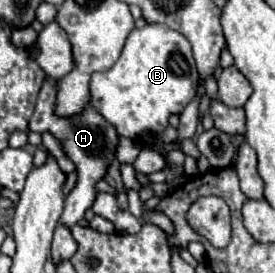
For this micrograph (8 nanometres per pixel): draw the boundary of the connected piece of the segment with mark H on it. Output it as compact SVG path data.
M47 80L41 86L35 112L33 112L31 120L29 120L29 130L31 132L39 132L39 134L43 134L45 130L49 130L61 142L61 148L67 154L67 158L71 158L75 162L75 166L77 166L77 174L79 174L77 186L65 198L65 210L63 210L63 214L59 218L59 222L63 226L71 228L71 226L75 226L83 218L85 210L91 208L91 204L93 204L93 198L97 194L95 182L105 176L109 162L115 158L117 132L91 106L87 106L81 114L71 116L71 118L59 118L59 116L55 116L55 86L51 82L47 82Z

